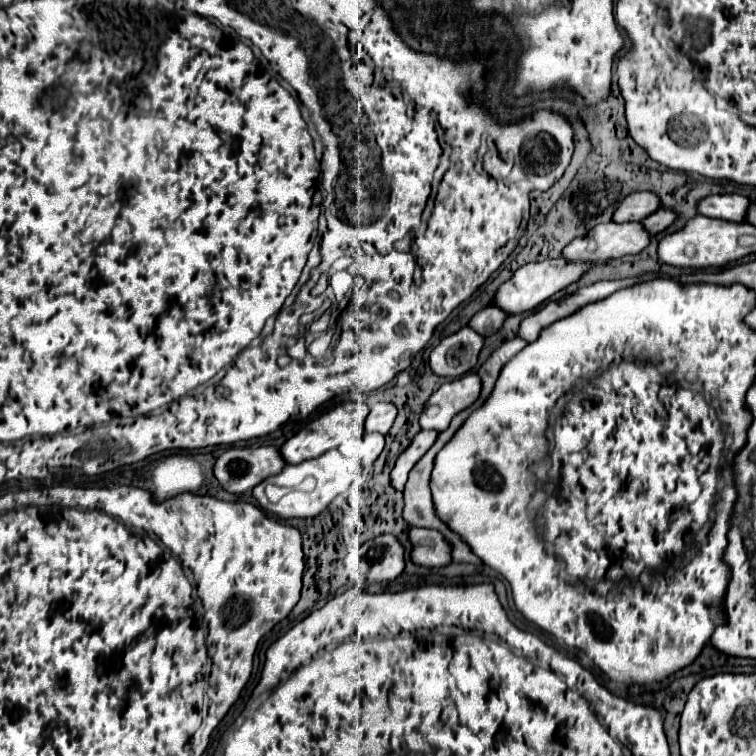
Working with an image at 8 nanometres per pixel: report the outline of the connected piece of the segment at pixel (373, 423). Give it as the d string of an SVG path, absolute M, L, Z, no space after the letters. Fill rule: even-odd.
M390 402L374 404L370 410L370 416L366 420L366 432L382 432L388 434L388 428L392 426L394 418L398 414L398 408Z

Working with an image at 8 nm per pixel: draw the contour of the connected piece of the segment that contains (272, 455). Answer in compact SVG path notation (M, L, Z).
M278 446L260 448L230 448L214 464L214 476L226 492L242 494L252 490L262 480L280 474L286 460Z

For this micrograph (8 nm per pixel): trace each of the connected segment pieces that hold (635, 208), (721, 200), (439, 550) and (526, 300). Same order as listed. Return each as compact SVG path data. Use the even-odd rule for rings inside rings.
M634 192L614 212L614 222L640 222L660 208L660 198L654 192Z
M722 194L722 196L708 196L700 200L698 212L710 218L722 218L732 222L746 220L746 212L750 208L752 200L740 194Z
M412 528L410 542L414 546L412 560L420 566L440 568L452 562L452 546L444 540L444 536L438 530Z
M564 258L558 260L544 260L544 262L534 262L534 264L526 264L520 270L516 270L516 274L504 282L494 298L494 304L502 304L502 308L506 308L506 312L510 314L520 314L526 310L534 310L540 304L544 304L550 296L554 296L556 292L568 288L570 284L578 282L594 264L592 262L566 262Z

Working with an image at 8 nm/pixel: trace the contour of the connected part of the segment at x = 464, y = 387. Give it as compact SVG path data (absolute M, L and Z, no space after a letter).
M468 372L454 382L442 384L430 396L430 404L426 406L426 412L422 412L420 416L420 426L438 428L438 432L442 432L458 412L466 410L478 400L480 390L482 380L474 372Z

